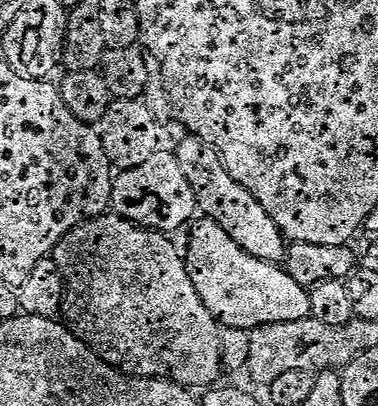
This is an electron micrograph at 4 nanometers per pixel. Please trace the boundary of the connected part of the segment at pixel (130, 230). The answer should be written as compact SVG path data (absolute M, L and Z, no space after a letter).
M108 214L87 221L81 224L80 227L75 228L73 232L65 234L58 242L58 246L50 257L51 263L56 263L56 268L60 271L61 277L59 276L59 279L61 281L64 279L65 282L68 283L68 296L66 292L62 300L62 316L65 316L63 319L66 321L68 331L76 337L77 341L79 341L85 349L101 348L101 350L105 352L103 355L107 357L113 365L119 366L129 373L140 372L136 374L144 378L168 376L164 378L167 378L173 384L182 384L189 390L196 390L195 388L204 390L209 386L215 385L217 383L215 380L220 376L220 332L222 333L222 328L216 317L210 314L210 310L206 308L202 298L198 294L198 290L192 281L192 275L188 273L188 261L182 255L181 249L179 252L168 240L171 239L163 232L142 228L133 224L130 220L113 218Z

